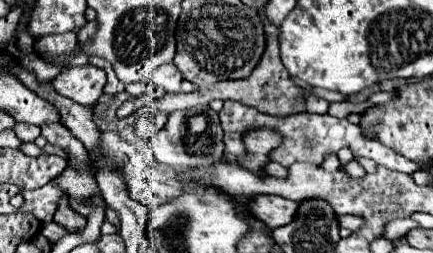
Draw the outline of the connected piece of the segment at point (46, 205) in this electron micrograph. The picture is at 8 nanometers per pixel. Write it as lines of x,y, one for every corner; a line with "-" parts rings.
48,183
36,191
20,191
24,195
24,205
18,209
23,213
36,215
42,223
48,223
54,219
56,203
64,195
62,189
56,189
56,185

